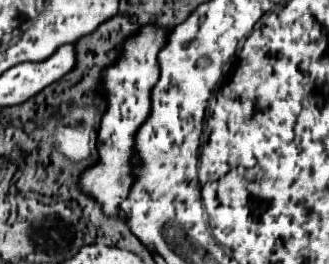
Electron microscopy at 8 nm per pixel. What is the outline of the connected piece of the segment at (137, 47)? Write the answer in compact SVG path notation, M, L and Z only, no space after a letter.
M145 26L135 34L133 38L125 40L123 52L119 60L105 68L103 72L103 86L101 90L107 96L107 112L101 118L99 128L99 162L91 168L87 168L81 176L81 190L89 196L93 196L101 206L105 214L119 214L119 204L127 198L129 188L133 184L131 178L131 156L133 156L133 144L135 144L135 132L139 126L147 120L151 110L151 88L159 80L159 64L157 54L167 42L167 32L157 26Z

